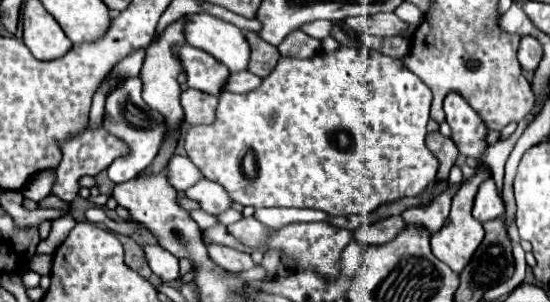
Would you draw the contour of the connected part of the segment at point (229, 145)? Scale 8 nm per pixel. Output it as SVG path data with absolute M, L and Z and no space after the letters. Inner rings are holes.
M340 48L338 52L320 52L314 58L308 60L298 60L298 58L280 58L276 70L262 80L262 84L254 92L246 94L230 94L222 92L218 110L216 110L216 122L210 126L192 126L184 138L184 148L188 158L194 162L194 166L202 172L204 178L218 182L224 186L228 196L242 204L242 206L252 206L252 208L314 208L328 212L328 216L348 216L348 214L358 214L358 216L368 216L374 212L380 204L400 200L404 196L420 196L434 180L438 172L438 160L436 156L426 148L424 138L426 138L426 124L428 124L428 114L430 114L430 102L432 102L432 92L430 88L414 76L410 70L404 68L404 64L398 58L384 56L380 52L368 50L368 48ZM252 150L258 166L258 174L254 180L248 180L242 172L242 158L246 152Z

